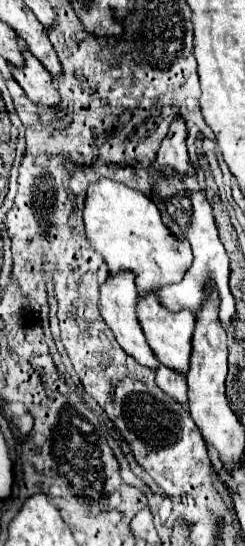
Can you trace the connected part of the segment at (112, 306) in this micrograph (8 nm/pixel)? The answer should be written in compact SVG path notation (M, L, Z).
M122 271L118 275L110 275L106 279L106 283L100 285L100 313L106 321L106 325L112 329L118 345L130 355L134 357L140 365L148 367L148 369L158 369L160 363L158 359L154 357L150 345L146 343L146 337L144 337L144 331L140 327L140 321L136 317L136 307L138 307L138 291L136 291L136 285L134 285L134 275L130 271Z

